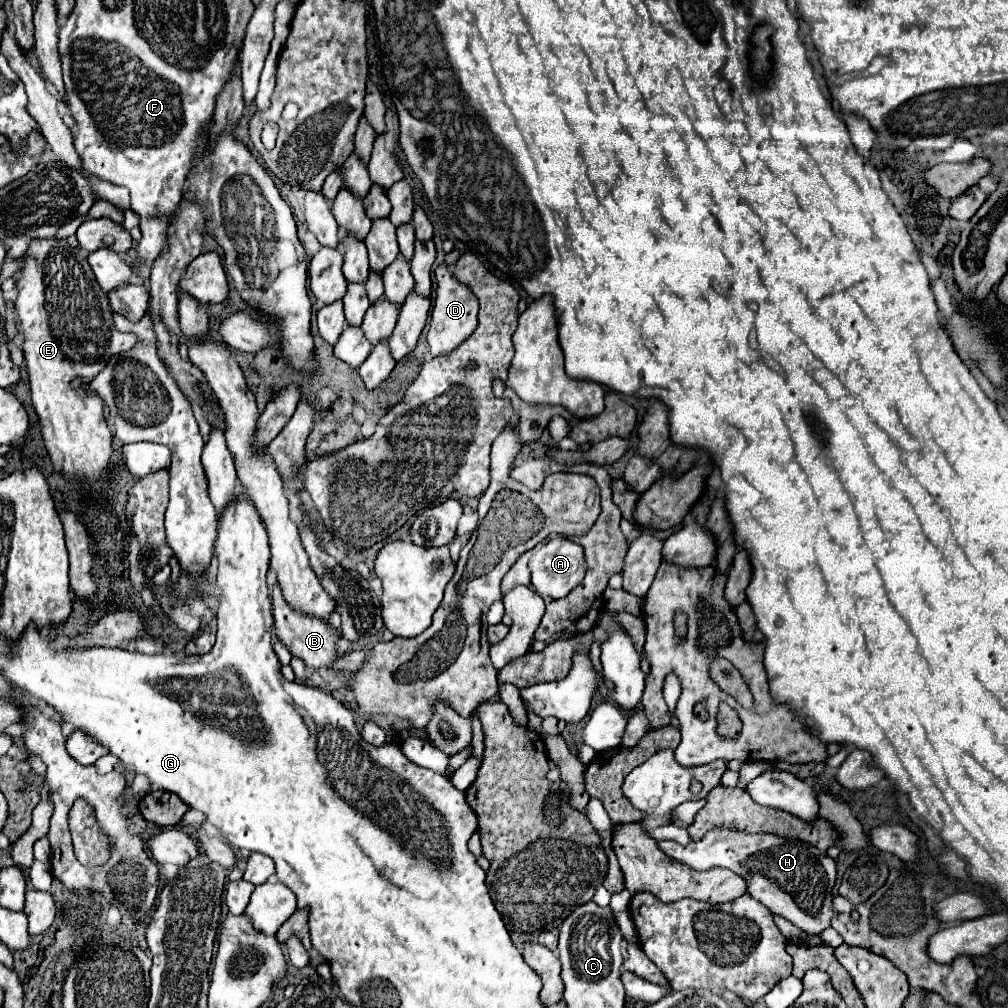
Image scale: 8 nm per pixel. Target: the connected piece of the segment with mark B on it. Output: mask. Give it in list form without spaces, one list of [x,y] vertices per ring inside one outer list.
[[[277,582],[273,584],[273,620],[275,620],[277,638],[287,646],[287,650],[293,656],[301,658],[307,668],[313,668],[313,670],[333,668],[333,664],[339,658],[337,642],[341,638],[341,630],[335,630],[331,624],[327,624],[325,620],[321,620],[317,616],[303,614],[301,610],[295,610],[293,606],[289,606],[287,600],[283,598],[281,586]]]

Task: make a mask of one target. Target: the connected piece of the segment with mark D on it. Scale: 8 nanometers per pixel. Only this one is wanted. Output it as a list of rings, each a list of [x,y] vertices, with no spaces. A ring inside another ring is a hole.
[[[447,264],[437,266],[435,278],[437,278],[437,298],[435,298],[435,306],[433,306],[433,314],[431,314],[431,328],[429,328],[427,340],[429,340],[431,354],[439,356],[439,354],[445,354],[445,352],[457,348],[457,344],[461,344],[465,338],[469,338],[473,334],[473,330],[477,328],[479,302],[477,302],[477,296],[473,294],[473,290],[467,284],[459,282]]]

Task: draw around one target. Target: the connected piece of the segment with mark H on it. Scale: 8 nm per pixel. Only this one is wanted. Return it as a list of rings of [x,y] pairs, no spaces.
[[[711,828],[699,842],[681,846],[673,840],[661,840],[659,848],[667,856],[681,860],[681,864],[687,864],[695,870],[721,866],[739,874],[747,882],[747,892],[753,898],[767,904],[773,914],[799,924],[799,928],[805,928],[805,932],[821,934],[831,926],[837,866],[833,858],[817,850],[813,844],[789,840],[787,836],[777,836],[773,832],[749,834],[737,828]]]

